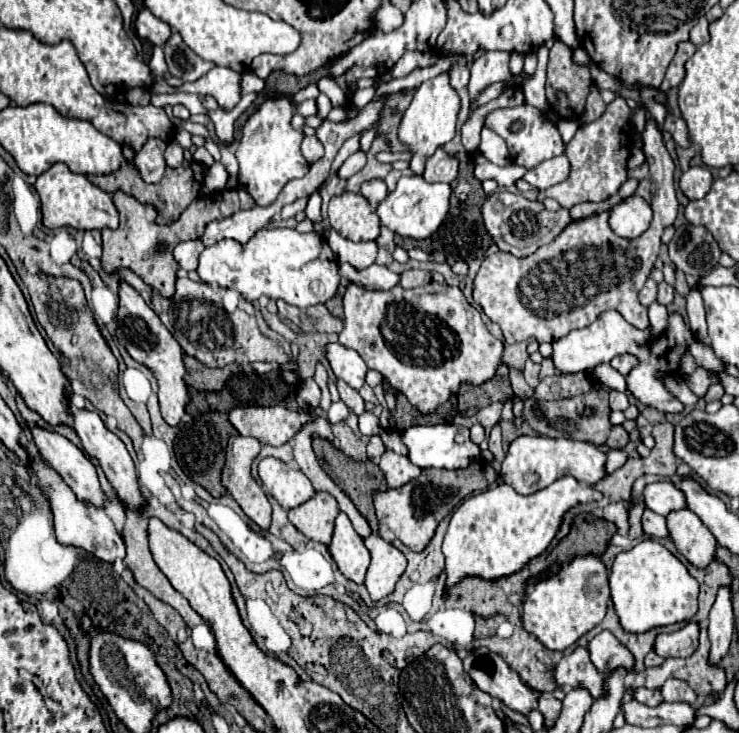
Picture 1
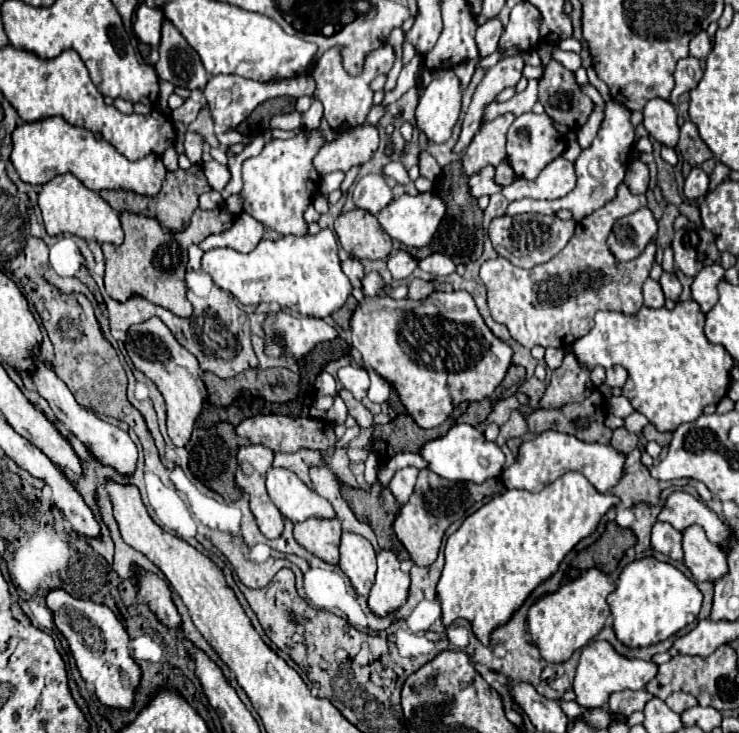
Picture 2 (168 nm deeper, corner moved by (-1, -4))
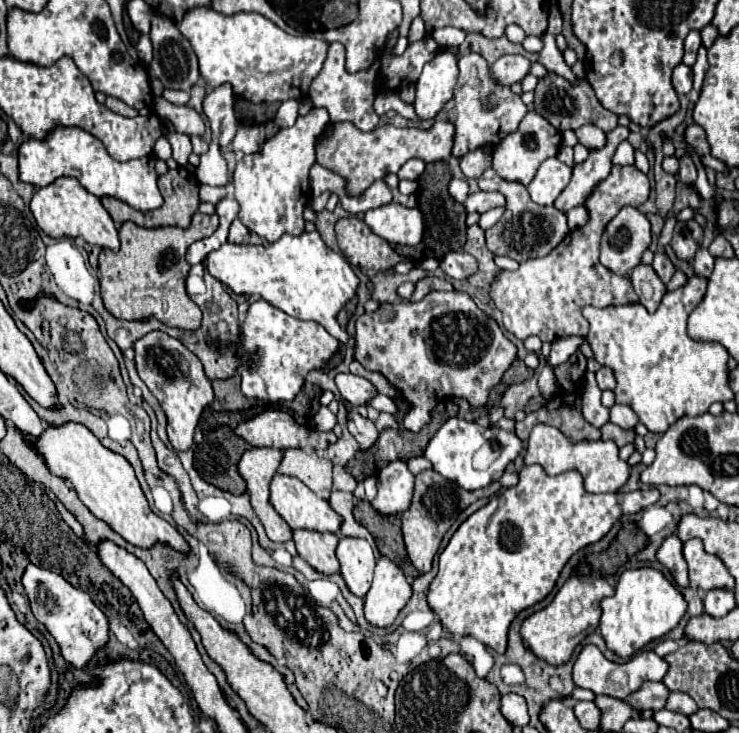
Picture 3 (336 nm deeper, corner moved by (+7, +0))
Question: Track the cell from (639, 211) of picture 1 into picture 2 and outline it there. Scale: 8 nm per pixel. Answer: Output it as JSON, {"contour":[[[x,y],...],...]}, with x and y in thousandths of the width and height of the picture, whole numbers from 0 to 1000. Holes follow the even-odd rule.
{"contour":[[[866,284],[831,306],[823,322],[823,336],[836,355],[850,357],[874,338],[874,333],[888,322],[888,317],[890,306],[885,292],[877,284]]]}

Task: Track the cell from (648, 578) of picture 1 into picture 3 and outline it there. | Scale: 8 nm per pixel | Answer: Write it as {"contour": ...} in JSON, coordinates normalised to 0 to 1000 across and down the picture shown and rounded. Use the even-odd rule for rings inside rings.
{"contour":[[[861,775],[842,780],[834,810],[815,819],[812,865],[820,884],[839,898],[853,898],[858,889],[871,884],[882,873],[893,873],[899,865],[912,859],[920,843],[928,838],[928,819],[909,794],[899,789],[893,778]]]}

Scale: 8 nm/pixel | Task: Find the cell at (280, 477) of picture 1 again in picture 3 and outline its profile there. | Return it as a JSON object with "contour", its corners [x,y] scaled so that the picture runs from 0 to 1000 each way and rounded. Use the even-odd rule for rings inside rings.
{"contour":[[[373,647],[368,652],[365,660],[365,671],[368,671],[368,688],[373,693],[373,698],[390,712],[390,718],[395,723],[428,723],[428,726],[452,726],[460,729],[460,718],[463,718],[463,704],[457,704],[444,682],[428,677],[414,660],[409,660],[403,652],[395,649],[384,649],[384,647]]]}

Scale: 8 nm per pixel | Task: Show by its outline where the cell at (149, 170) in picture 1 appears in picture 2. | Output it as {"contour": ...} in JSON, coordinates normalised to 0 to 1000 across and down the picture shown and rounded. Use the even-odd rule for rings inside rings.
{"contour":[[[68,158],[49,166],[35,166],[19,175],[16,180],[16,210],[14,218],[30,243],[38,251],[62,251],[76,237],[95,235],[100,237],[116,256],[135,259],[179,259],[192,267],[211,267],[219,256],[225,229],[214,210],[203,210],[192,218],[176,221],[165,213],[149,194],[130,188],[122,177],[95,172],[81,158]]]}

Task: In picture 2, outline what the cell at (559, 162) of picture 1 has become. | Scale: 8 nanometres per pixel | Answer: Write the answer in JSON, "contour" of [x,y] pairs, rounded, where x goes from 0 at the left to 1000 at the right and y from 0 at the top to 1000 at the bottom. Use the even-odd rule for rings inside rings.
{"contour":[[[763,213],[750,216],[725,246],[698,243],[690,254],[679,259],[687,273],[701,270],[728,270],[728,273],[750,273],[766,267],[779,254],[777,224]]]}

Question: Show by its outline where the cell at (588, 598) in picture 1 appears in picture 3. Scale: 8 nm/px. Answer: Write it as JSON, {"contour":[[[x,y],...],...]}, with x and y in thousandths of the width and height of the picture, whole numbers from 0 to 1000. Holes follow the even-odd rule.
{"contour":[[[774,786],[766,791],[766,797],[755,805],[747,824],[742,824],[736,832],[720,838],[709,846],[704,868],[714,879],[714,884],[736,903],[747,909],[760,909],[771,900],[777,884],[809,857],[812,849],[812,819],[820,813],[828,813],[831,802],[817,789],[801,789],[801,786]]]}

